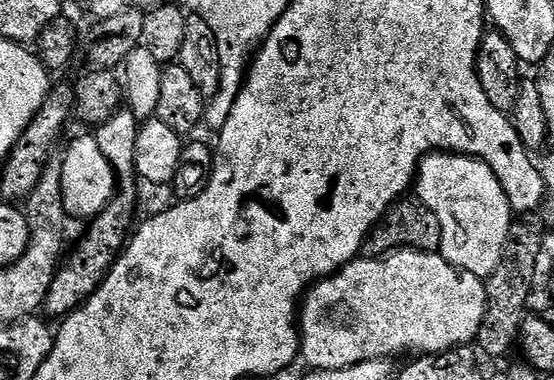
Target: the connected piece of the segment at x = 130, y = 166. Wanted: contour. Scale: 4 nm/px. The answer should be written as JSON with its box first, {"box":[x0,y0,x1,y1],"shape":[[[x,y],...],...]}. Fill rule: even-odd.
{"box":[46,107,140,315],"shape":[[[128,107],[121,108],[111,115],[109,120],[99,124],[94,136],[99,143],[99,150],[106,155],[112,169],[118,178],[116,194],[112,196],[101,213],[91,218],[88,230],[84,238],[76,245],[72,254],[67,254],[62,267],[57,268],[56,278],[48,292],[46,302],[47,312],[67,315],[79,305],[88,300],[88,296],[103,283],[105,277],[116,264],[134,229],[136,217],[136,179],[138,181],[137,161],[137,139],[140,128],[139,118],[133,115]],[[132,220],[133,225],[132,225]],[[68,261],[68,262],[67,262]]]}

